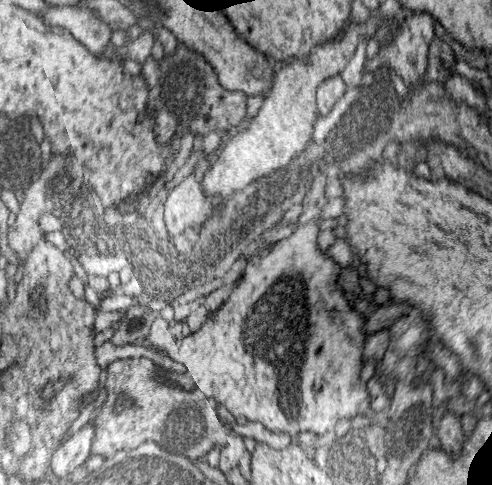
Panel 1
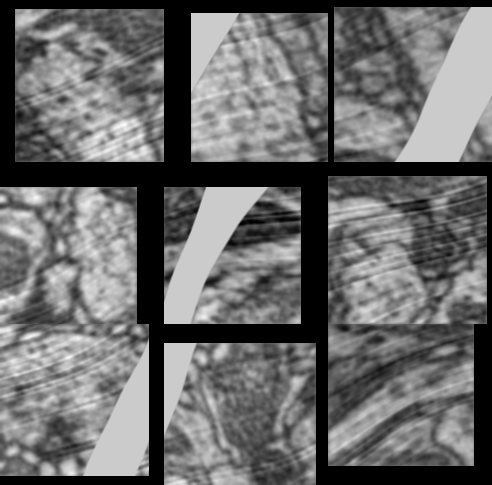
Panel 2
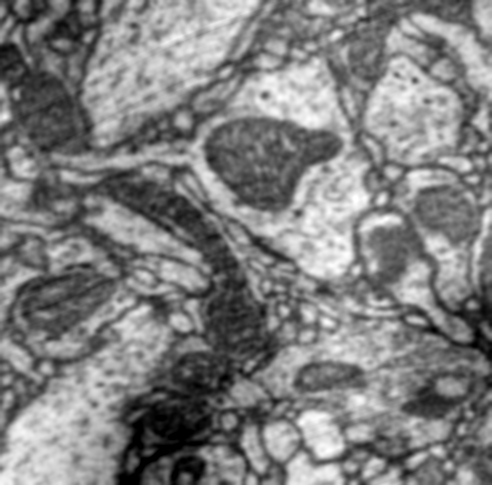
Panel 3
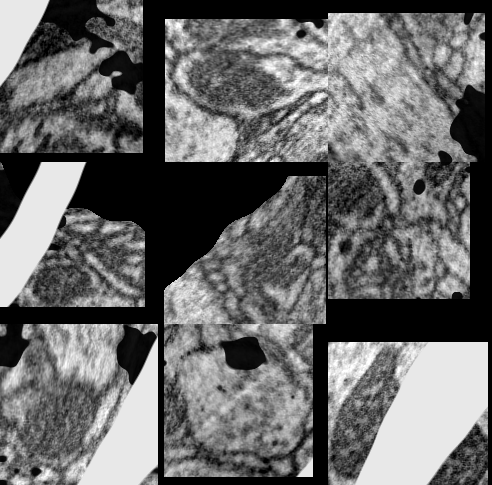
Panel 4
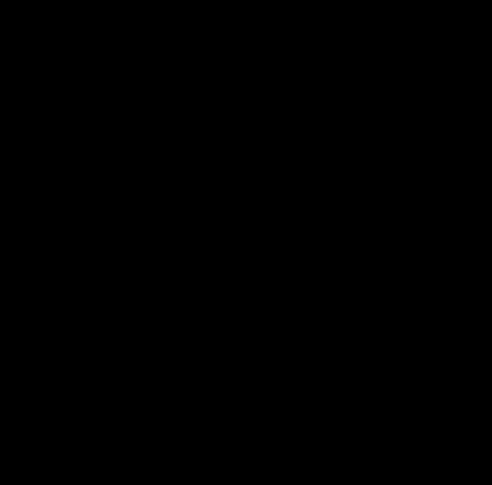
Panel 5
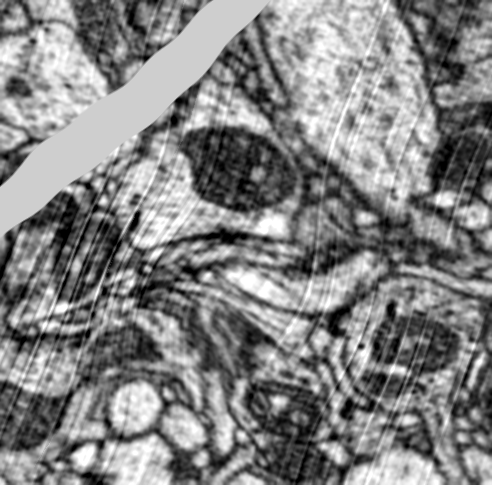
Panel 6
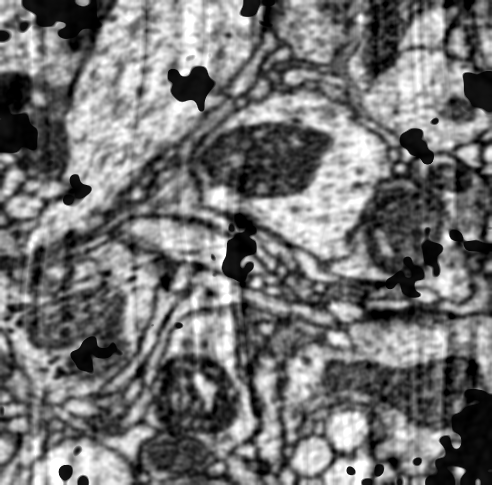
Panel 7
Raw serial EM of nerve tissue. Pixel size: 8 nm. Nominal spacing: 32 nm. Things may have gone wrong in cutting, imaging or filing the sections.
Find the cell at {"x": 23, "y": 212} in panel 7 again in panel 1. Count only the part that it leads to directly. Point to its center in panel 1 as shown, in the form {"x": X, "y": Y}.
{"x": 326, "y": 94}

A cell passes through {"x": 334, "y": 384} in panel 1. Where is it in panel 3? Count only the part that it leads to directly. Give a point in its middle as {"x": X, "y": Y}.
{"x": 280, "y": 166}

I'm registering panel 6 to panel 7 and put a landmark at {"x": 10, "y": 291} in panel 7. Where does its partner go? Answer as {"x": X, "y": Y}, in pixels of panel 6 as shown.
{"x": 473, "y": 312}

